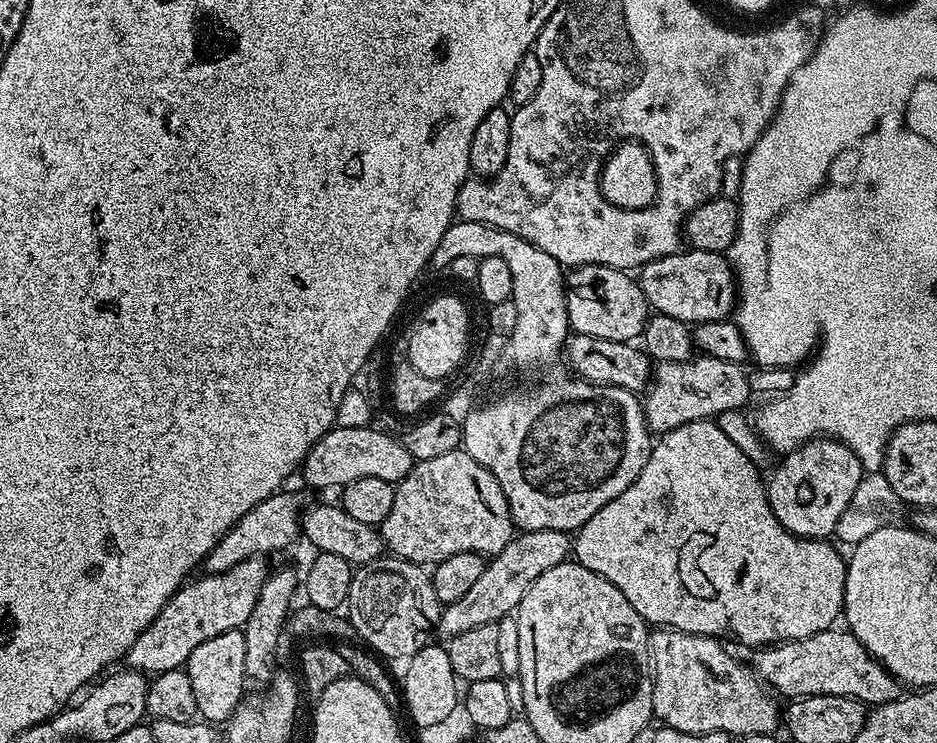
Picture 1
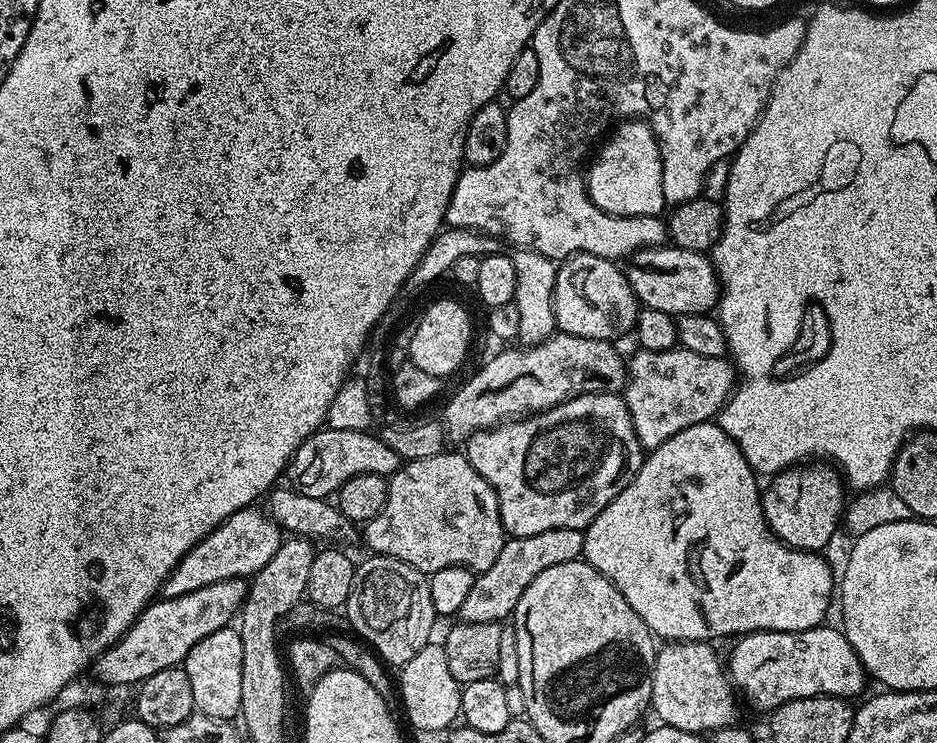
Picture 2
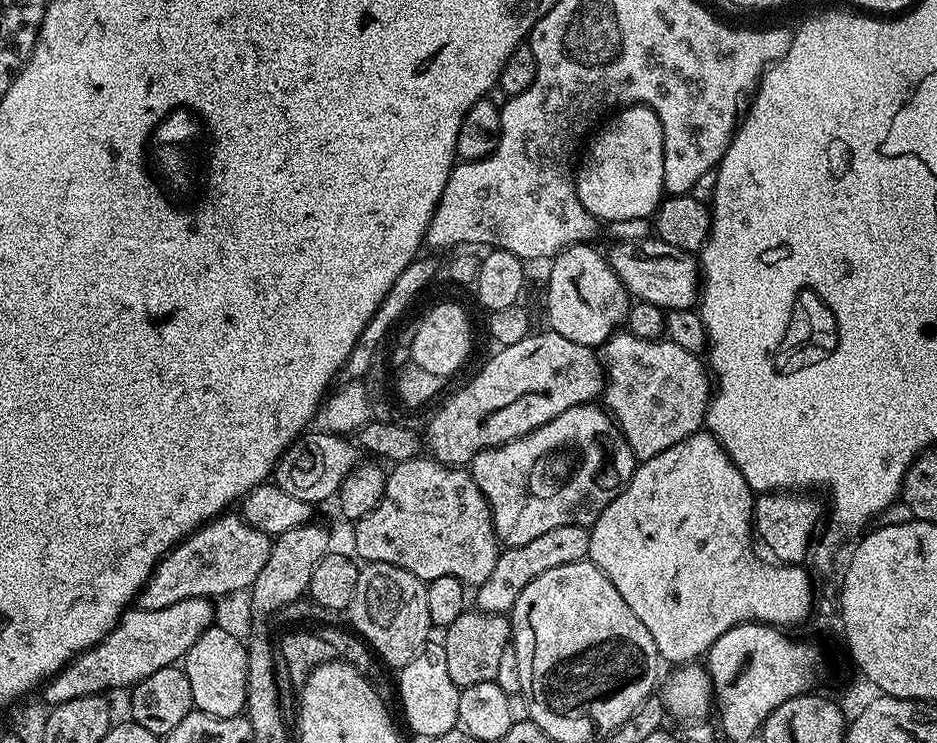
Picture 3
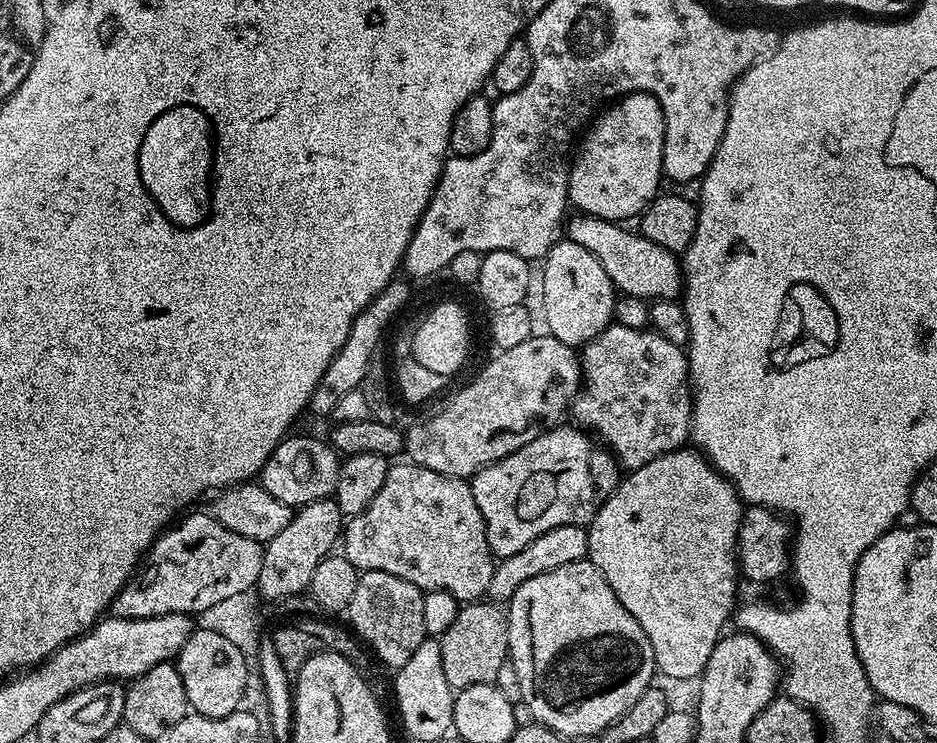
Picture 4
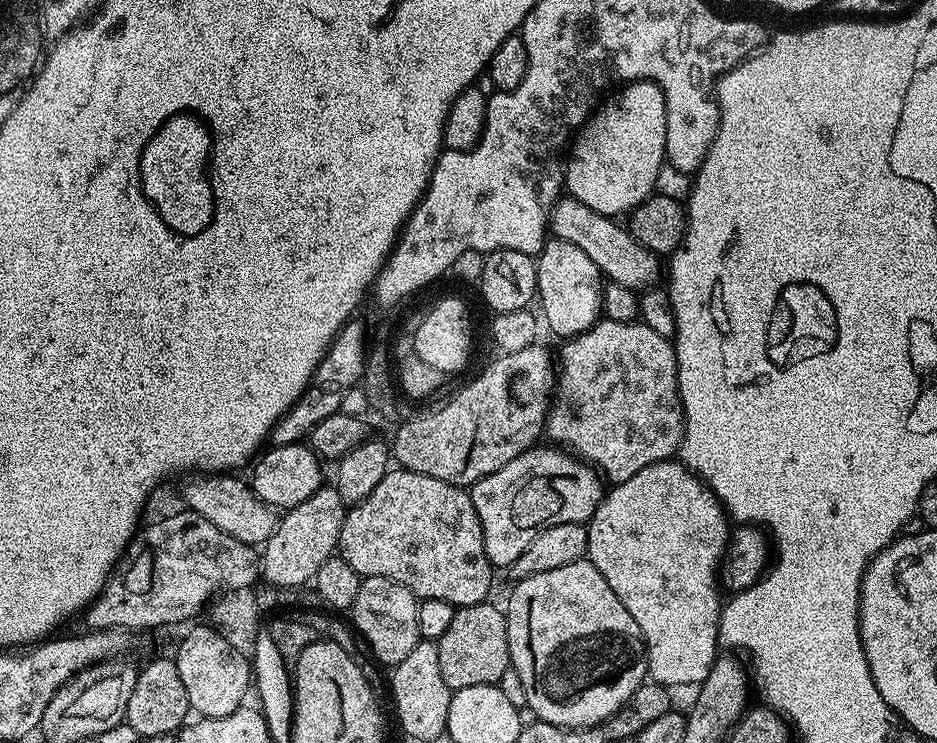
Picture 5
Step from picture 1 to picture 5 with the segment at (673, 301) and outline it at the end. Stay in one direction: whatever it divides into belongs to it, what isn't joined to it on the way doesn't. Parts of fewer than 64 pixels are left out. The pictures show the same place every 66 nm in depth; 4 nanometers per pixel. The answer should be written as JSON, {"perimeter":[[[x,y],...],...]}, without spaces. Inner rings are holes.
{"perimeter":[[[571,198],[557,200],[552,210],[550,232],[555,239],[578,246],[578,250],[582,250],[582,254],[586,254],[586,258],[590,258],[590,262],[594,262],[594,266],[598,266],[600,273],[611,283],[633,290],[652,290],[657,287],[655,284],[660,280],[661,257],[636,241],[625,225],[623,228],[620,222],[582,206],[582,202]]]}

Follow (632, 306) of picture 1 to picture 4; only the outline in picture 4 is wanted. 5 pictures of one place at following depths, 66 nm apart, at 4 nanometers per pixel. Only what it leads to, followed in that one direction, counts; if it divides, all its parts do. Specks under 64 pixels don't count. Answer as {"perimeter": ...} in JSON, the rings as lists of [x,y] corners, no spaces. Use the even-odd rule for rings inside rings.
{"perimeter":[[[562,238],[543,257],[544,264],[544,320],[548,323],[547,331],[562,342],[585,341],[600,336],[613,323],[618,301],[618,289],[612,284],[611,278],[602,270],[602,262],[590,254],[578,242]]]}

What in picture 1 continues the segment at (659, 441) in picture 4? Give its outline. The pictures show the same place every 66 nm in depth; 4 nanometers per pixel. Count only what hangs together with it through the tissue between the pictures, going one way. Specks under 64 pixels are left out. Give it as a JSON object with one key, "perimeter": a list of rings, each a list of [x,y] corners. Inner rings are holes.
{"perimeter":[[[707,354],[690,360],[657,363],[654,379],[642,400],[647,425],[653,433],[663,434],[686,422],[707,420],[723,412],[743,409],[752,396],[752,380],[739,364],[722,362]]]}

